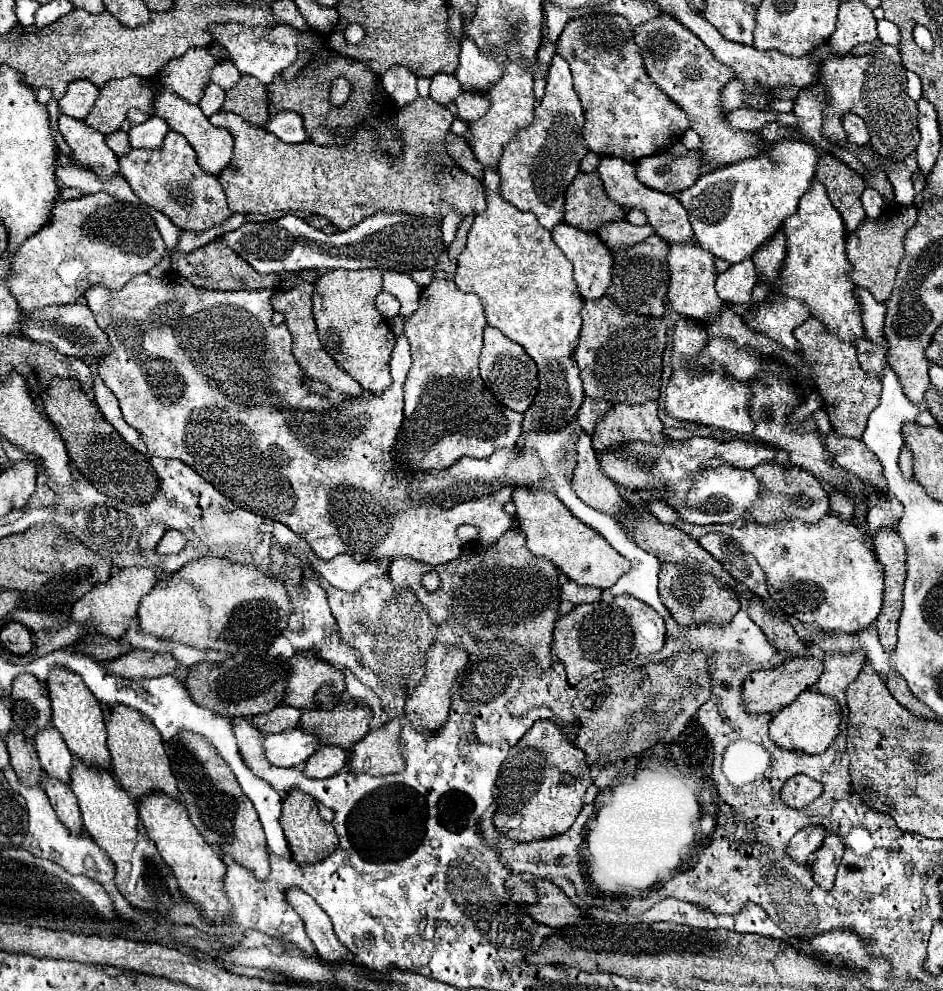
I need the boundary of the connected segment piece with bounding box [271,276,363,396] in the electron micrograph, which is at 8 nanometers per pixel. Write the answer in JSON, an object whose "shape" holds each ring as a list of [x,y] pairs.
{"shape":[[[287,276],[287,280],[291,282],[289,288],[285,290],[275,290],[273,296],[271,296],[271,304],[273,304],[273,310],[275,312],[283,312],[285,314],[285,324],[293,336],[293,354],[295,358],[299,360],[301,368],[305,370],[305,374],[309,378],[315,378],[315,380],[321,380],[325,382],[331,390],[337,390],[337,392],[343,392],[345,396],[359,396],[363,394],[363,388],[351,378],[347,376],[337,364],[335,360],[323,350],[319,338],[317,338],[317,332],[315,332],[315,320],[313,320],[313,306],[311,306],[311,294],[313,294],[313,284],[309,282],[303,282],[299,278],[293,280],[293,276]]]}

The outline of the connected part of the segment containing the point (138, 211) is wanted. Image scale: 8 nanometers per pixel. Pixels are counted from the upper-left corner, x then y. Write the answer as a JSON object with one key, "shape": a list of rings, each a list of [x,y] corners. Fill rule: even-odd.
{"shape":[[[105,192],[81,196],[77,200],[57,202],[51,210],[49,222],[29,236],[13,254],[11,260],[11,276],[5,280],[11,296],[17,300],[23,312],[33,312],[51,304],[77,304],[83,302],[85,292],[99,284],[109,290],[119,290],[129,282],[135,274],[143,274],[151,270],[167,252],[163,238],[159,236],[151,216],[141,206],[125,204],[115,200]]]}

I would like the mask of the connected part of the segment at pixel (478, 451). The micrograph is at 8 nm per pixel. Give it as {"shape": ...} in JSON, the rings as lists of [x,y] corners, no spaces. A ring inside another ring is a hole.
{"shape":[[[433,280],[419,300],[415,314],[405,318],[405,336],[411,346],[413,366],[407,374],[404,385],[404,418],[397,436],[391,462],[403,462],[403,476],[417,472],[445,470],[459,462],[461,458],[489,458],[499,448],[515,448],[517,438],[521,436],[523,414],[513,412],[497,402],[497,398],[485,388],[485,382],[479,376],[479,352],[483,346],[483,328],[485,328],[483,304],[475,294],[465,294],[455,288],[453,280]]]}

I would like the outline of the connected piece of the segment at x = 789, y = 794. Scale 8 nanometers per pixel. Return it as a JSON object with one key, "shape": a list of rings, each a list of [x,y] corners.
{"shape":[[[799,774],[785,782],[785,786],[781,788],[781,800],[789,808],[805,808],[809,802],[819,798],[821,792],[823,786],[817,784],[817,780]]]}

